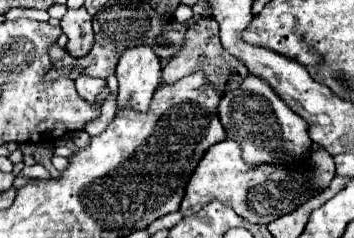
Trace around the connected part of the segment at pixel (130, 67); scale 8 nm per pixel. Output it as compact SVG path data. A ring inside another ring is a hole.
M150 46L130 48L120 56L120 62L116 66L116 78L120 84L118 108L134 108L138 112L148 112L150 100L152 100L156 88L160 86L160 60Z

